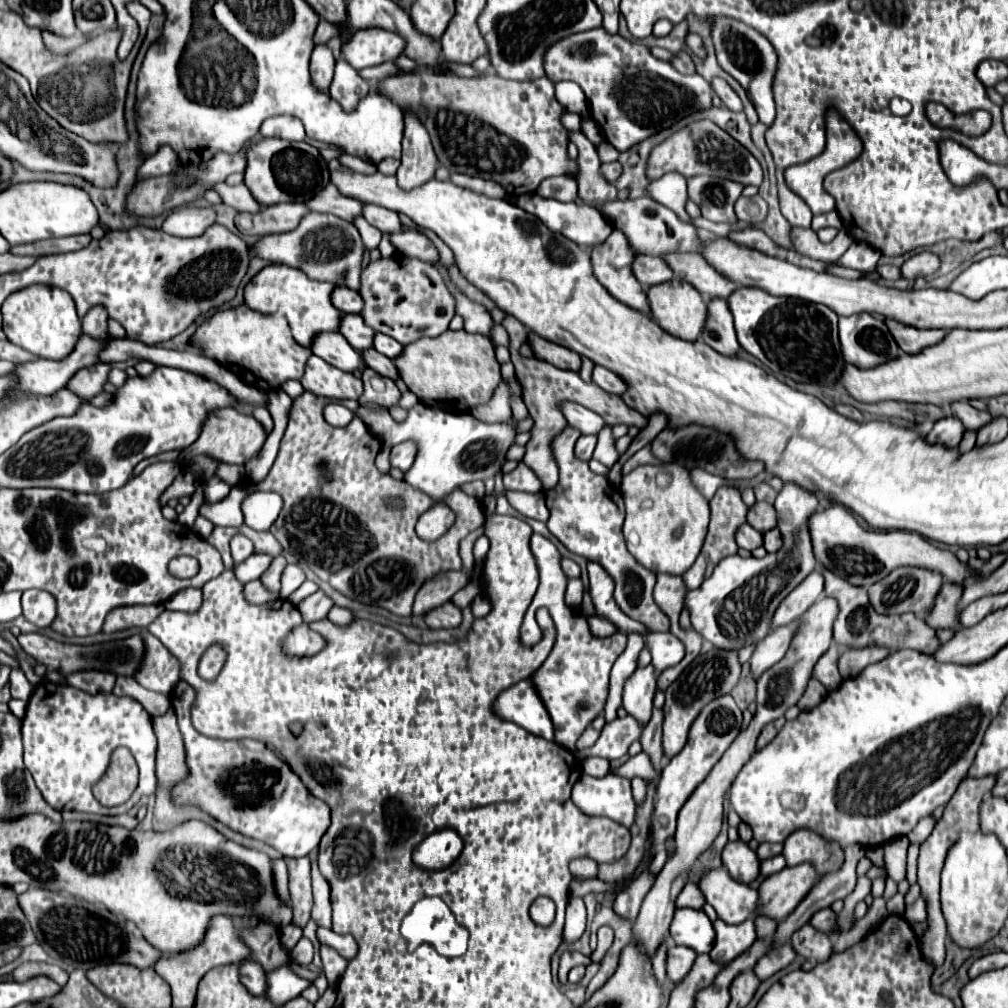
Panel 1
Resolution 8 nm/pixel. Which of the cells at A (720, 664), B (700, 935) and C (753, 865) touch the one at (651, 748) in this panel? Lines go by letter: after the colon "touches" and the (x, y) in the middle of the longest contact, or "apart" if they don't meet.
A: touches (662, 735)
B: apart
C: apart

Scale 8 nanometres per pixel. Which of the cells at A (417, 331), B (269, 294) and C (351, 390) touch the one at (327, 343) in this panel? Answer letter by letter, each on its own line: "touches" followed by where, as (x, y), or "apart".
A: apart
B: touches (320, 332)
C: touches (331, 364)

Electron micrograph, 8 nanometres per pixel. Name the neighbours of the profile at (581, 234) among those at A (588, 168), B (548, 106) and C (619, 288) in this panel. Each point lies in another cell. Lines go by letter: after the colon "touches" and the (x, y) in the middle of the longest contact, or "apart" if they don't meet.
A: touches (586, 203)
B: touches (524, 194)
C: touches (601, 241)

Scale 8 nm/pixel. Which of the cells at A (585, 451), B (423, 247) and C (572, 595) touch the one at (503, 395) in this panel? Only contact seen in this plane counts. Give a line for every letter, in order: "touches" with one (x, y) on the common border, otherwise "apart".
A: apart
B: apart
C: apart

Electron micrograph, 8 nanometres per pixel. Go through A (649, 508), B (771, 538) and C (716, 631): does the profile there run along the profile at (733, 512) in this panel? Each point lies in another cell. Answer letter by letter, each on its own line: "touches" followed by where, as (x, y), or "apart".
A: touches (704, 538)
B: apart
C: touches (712, 571)

